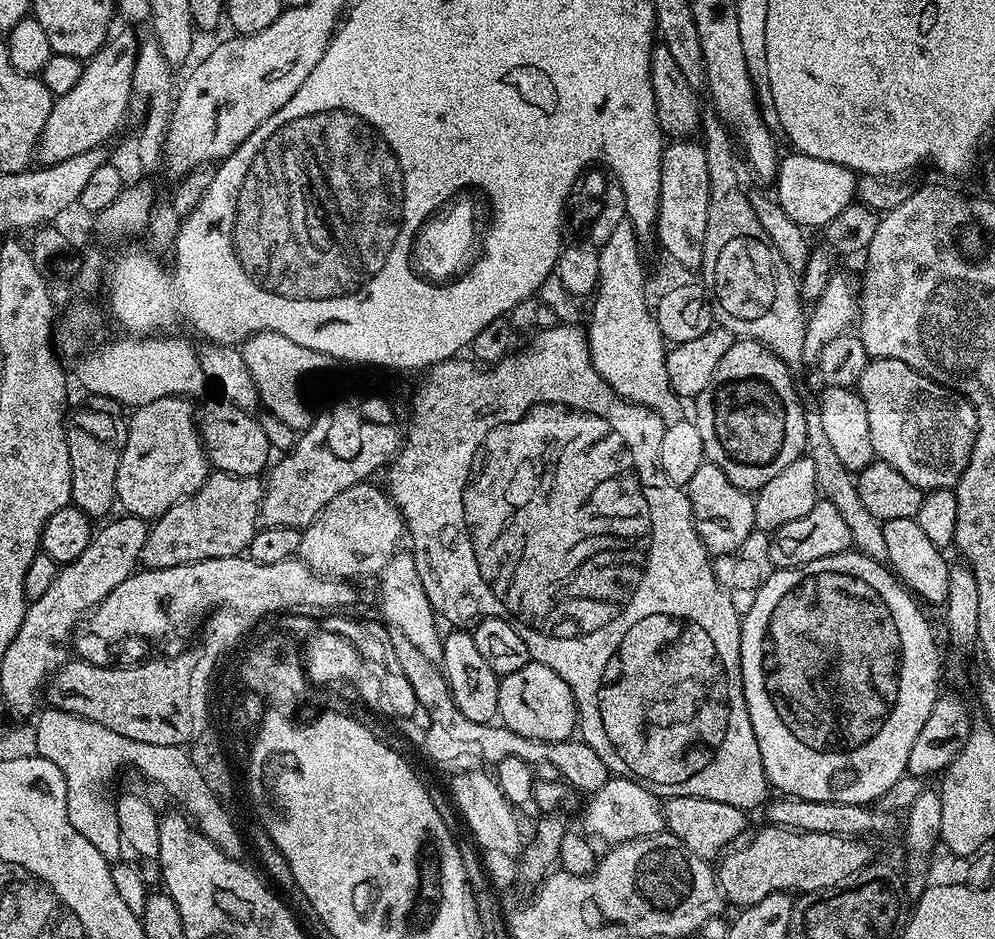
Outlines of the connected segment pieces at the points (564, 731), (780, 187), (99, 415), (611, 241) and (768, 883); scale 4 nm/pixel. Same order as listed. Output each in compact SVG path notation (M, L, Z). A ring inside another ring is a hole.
M529 662L522 666L522 670L514 670L514 674L506 674L500 677L498 686L498 720L501 725L514 734L522 734L522 738L531 740L545 740L547 744L557 744L560 740L567 740L577 731L578 717L576 703L570 686L550 666L542 666L535 662Z
M793 151L779 161L774 181L774 199L784 213L801 229L816 228L822 230L841 210L856 197L857 173L846 166L826 162L822 158L810 158L806 154Z
M98 396L91 401L89 408L80 408L71 413L68 430L68 449L70 450L70 486L72 504L80 508L89 518L107 517L112 504L117 503L116 479L118 462L126 446L129 421L120 417L122 405L110 397Z
M625 218L618 222L614 234L599 245L598 251L600 282L591 301L592 317L586 323L588 354L594 370L598 370L600 377L623 400L652 408L664 419L665 425L685 419L681 397L670 386L666 374L664 335L658 330L650 300L648 304L644 297L644 268L640 265L642 245L632 229L632 221Z
M764 826L761 832L750 836L725 851L718 860L720 868L718 866L715 869L716 880L725 901L729 905L737 904L736 908L740 910L754 906L775 892L803 894L839 888L874 860L872 848L868 845L871 843L864 838L795 832L792 828L771 826Z

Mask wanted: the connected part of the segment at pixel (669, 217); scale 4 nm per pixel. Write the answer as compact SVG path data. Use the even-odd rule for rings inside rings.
M676 138L665 143L662 154L662 182L656 215L655 239L664 247L663 255L696 270L704 262L706 214L710 206L710 174L706 170L703 143L692 138Z

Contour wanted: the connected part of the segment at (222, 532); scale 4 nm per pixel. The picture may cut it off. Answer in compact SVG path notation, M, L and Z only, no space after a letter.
M213 471L199 492L156 517L140 555L143 567L173 568L199 560L241 555L258 531L264 490L260 476L231 476L229 472Z

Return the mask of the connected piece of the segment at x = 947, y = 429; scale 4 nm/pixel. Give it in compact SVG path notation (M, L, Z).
M894 358L869 359L866 370L862 370L858 391L866 406L866 418L870 418L870 442L874 446L876 456L894 466L894 470L898 470L902 478L914 482L916 488L955 489L970 462L978 430L976 411L968 397L955 390L949 390L937 380L918 374L918 370Z

